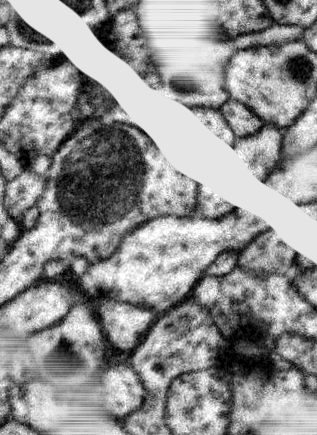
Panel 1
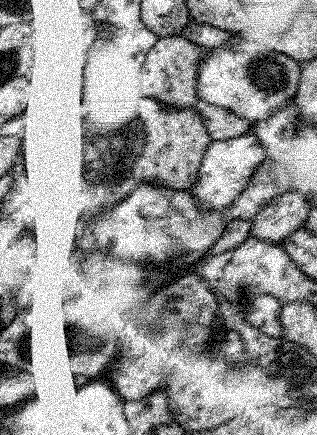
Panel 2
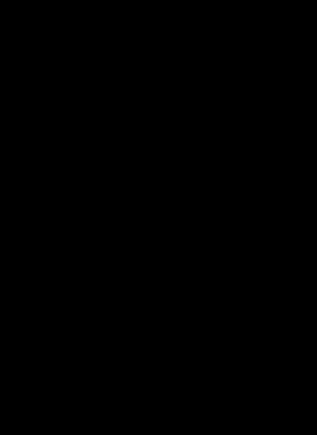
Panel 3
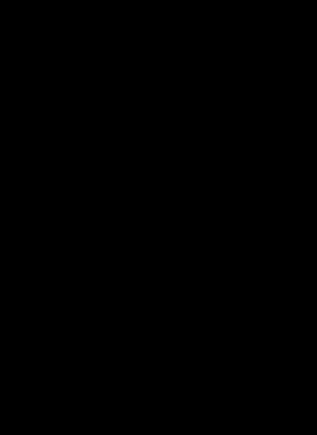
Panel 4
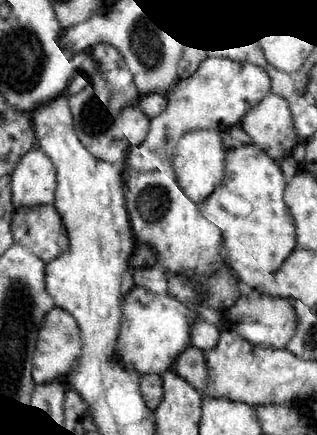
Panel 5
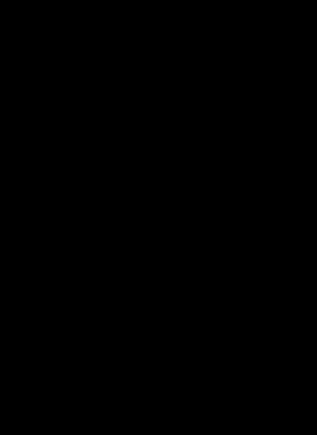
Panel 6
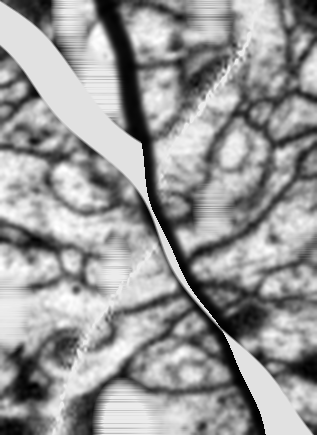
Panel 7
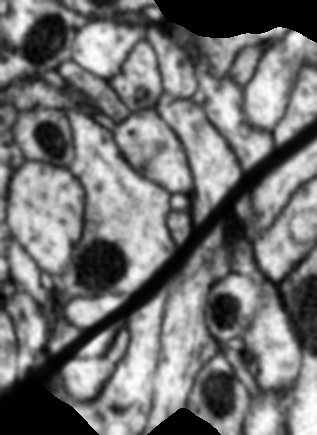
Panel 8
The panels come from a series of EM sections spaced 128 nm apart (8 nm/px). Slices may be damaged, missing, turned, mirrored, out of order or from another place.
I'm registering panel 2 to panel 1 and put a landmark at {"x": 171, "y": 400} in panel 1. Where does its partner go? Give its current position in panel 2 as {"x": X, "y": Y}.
{"x": 175, "y": 382}

